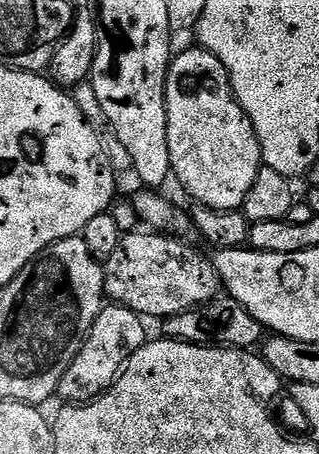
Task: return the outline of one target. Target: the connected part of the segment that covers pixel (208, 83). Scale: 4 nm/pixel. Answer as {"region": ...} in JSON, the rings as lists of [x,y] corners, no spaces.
{"region":[[[193,48],[175,57],[166,73],[166,111],[168,112],[168,156],[173,177],[194,197],[199,206],[216,208],[217,210],[237,210],[244,204],[244,196],[248,196],[248,188],[256,180],[256,172],[262,167],[262,149],[258,143],[256,132],[252,128],[252,120],[242,110],[242,106],[234,99],[234,91],[230,89],[230,77],[220,64],[220,60],[211,50]]]}

